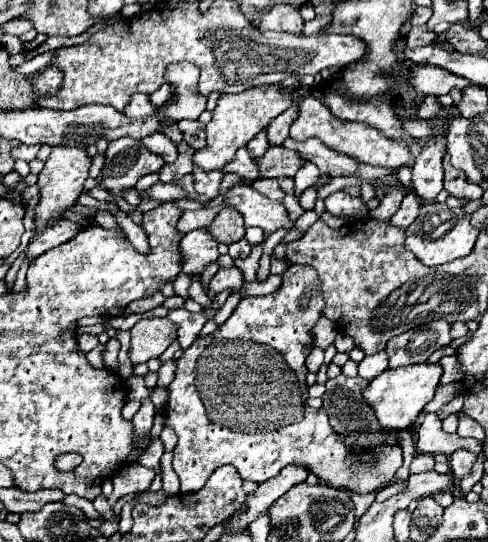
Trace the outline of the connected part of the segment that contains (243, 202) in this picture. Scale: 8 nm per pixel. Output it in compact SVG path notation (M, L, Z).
M235 185L227 189L227 193L223 195L223 203L235 207L243 215L245 227L255 225L265 233L273 233L279 227L293 227L283 203L267 199L251 185Z

